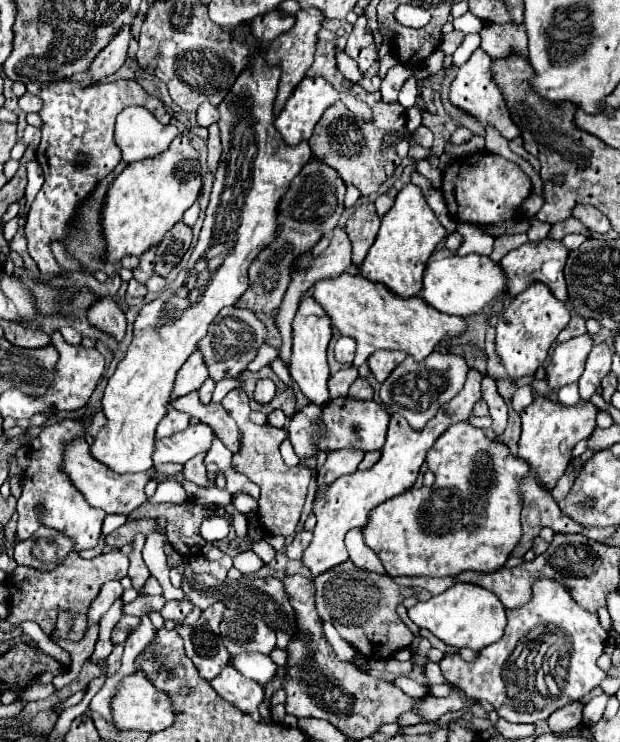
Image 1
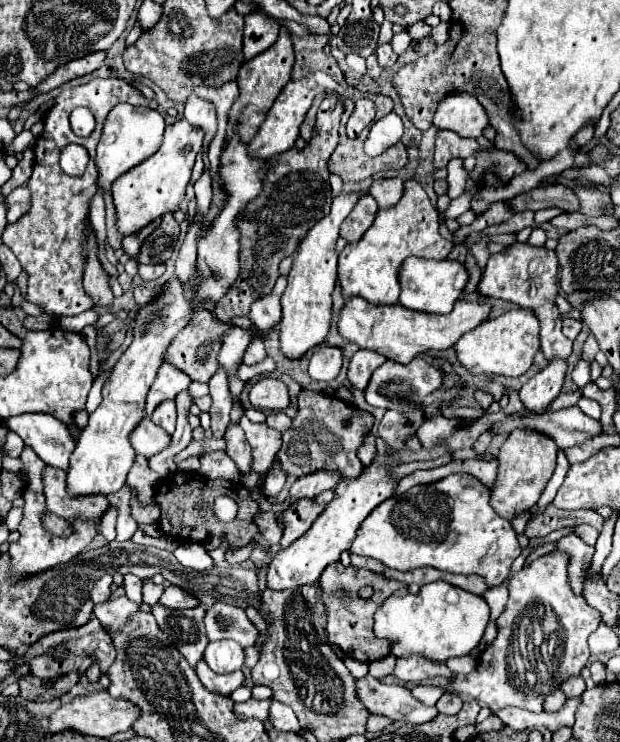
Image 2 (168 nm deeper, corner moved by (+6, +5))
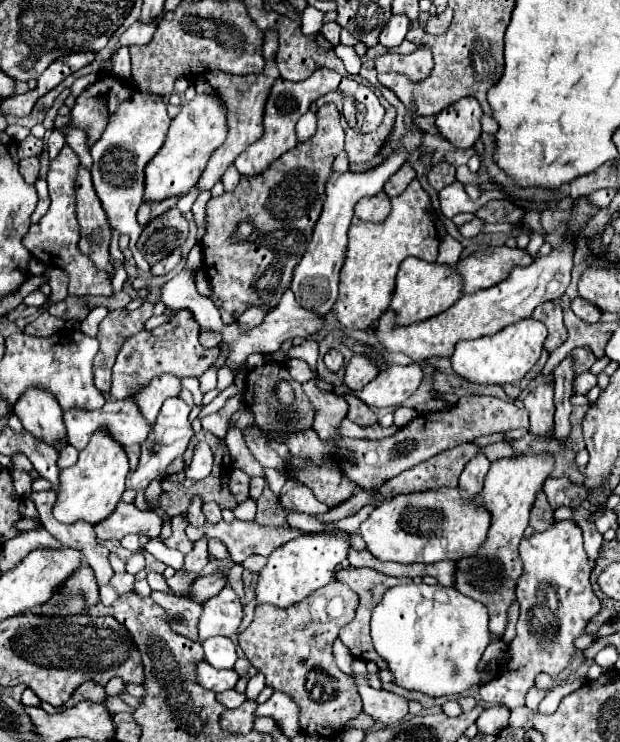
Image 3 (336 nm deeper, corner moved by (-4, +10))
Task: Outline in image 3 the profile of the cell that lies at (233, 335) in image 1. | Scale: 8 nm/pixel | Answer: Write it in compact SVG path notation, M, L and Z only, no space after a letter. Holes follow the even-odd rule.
M190 309L178 311L172 321L160 325L152 331L140 331L136 337L130 337L118 353L116 365L112 369L112 387L110 399L126 399L130 391L148 385L152 377L160 373L172 373L176 377L200 377L204 375L214 361L218 359L218 347L206 349L200 345L200 329L190 313Z

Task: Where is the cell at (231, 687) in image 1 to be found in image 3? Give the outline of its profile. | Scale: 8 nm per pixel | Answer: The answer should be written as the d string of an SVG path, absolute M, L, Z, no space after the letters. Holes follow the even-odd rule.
M202 661L198 665L198 681L200 681L200 685L204 685L206 689L212 689L216 693L234 689L238 679L240 679L240 675L234 669L214 669L208 661Z

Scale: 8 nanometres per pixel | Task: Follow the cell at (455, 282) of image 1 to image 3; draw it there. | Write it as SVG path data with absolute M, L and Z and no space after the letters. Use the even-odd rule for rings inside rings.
M408 257L402 261L400 271L396 275L396 291L390 309L398 313L398 325L416 323L450 309L450 305L456 303L460 295L462 295L462 275L452 265L428 263L418 257Z

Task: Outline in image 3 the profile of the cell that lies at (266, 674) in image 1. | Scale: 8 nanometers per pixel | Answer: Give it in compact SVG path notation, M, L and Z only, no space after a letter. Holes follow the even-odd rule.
M212 637L202 643L206 661L216 669L232 669L238 659L238 645L228 637Z

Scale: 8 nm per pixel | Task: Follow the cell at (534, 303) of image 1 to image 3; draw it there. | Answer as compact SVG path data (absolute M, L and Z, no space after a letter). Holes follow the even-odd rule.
M528 317L528 319L508 325L506 329L502 329L494 335L486 335L486 337L472 339L472 341L458 341L456 351L452 355L452 369L460 377L464 377L472 383L492 383L492 385L516 383L540 359L544 339L546 339L544 323Z

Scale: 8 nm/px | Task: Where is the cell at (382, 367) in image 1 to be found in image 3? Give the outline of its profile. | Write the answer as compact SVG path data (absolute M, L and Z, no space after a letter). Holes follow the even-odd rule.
M354 355L346 367L346 375L344 375L344 383L348 385L350 391L358 393L362 391L376 375L380 373L378 365L374 359L370 359L368 355Z

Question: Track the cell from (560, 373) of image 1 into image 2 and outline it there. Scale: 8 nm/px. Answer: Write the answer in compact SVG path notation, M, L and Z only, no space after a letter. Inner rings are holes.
M562 358L552 360L544 370L540 370L534 378L530 378L518 392L520 402L528 412L546 412L546 408L554 402L554 398L562 390L562 382L566 376L566 362Z

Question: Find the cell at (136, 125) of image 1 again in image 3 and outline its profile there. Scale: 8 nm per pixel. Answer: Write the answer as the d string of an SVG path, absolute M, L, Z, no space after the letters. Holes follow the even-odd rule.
M136 91L136 97L132 97L132 101L120 103L116 113L108 121L104 135L90 151L94 159L94 167L92 167L94 189L102 201L108 221L112 229L130 237L129 248L133 253L136 267L145 272L150 271L150 265L135 246L142 233L140 225L136 223L136 211L142 203L142 193L144 193L144 167L164 145L168 127L170 127L170 119L162 97Z

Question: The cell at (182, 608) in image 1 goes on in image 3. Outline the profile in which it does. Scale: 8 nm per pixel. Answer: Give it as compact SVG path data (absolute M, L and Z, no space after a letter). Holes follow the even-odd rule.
M218 573L204 575L204 577L198 577L196 581L192 581L188 597L190 597L192 601L196 601L196 603L204 603L204 601L208 601L210 597L218 595L224 585L226 585L226 581L224 581L224 577L220 577Z

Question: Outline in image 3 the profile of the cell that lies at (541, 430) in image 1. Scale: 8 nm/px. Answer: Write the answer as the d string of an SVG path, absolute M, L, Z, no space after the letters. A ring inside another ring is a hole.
M538 453L538 455L520 455L520 457L504 457L496 459L490 465L490 471L484 479L484 489L478 493L478 501L492 513L492 525L488 531L488 541L484 549L476 553L476 557L466 557L458 561L456 573L456 589L488 607L490 613L490 631L496 635L504 633L508 623L506 611L510 603L516 599L516 581L520 577L520 557L518 543L522 539L524 529L528 527L530 509L536 501L536 495L542 491L544 481L554 471L554 455Z

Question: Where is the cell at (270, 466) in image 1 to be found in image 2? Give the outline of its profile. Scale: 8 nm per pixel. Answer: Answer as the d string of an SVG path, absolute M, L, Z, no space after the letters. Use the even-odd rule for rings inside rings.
M242 416L240 426L246 434L246 440L252 446L252 454L254 454L252 470L254 472L266 472L270 468L276 452L282 446L282 434L278 430L268 428L266 424L254 424L246 416Z

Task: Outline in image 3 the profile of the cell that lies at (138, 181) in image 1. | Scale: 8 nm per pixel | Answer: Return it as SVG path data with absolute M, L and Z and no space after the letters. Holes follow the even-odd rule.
M218 91L212 95L196 95L190 103L184 103L180 113L172 119L166 143L160 147L160 153L146 165L146 185L144 201L164 201L170 197L186 195L200 179L206 161L212 151L218 149L226 139L226 109L220 103Z

